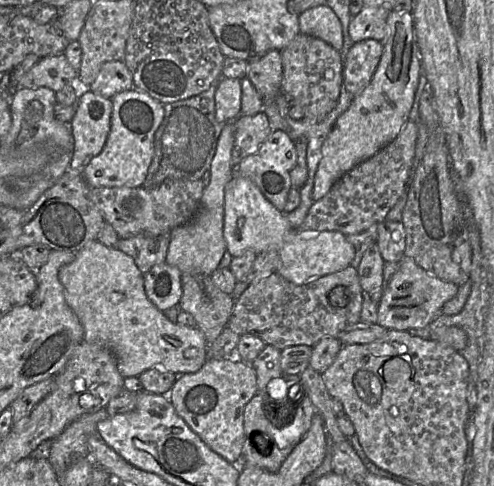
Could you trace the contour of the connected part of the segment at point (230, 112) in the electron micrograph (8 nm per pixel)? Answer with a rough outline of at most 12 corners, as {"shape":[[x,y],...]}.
{"shape":[[223,78],[215,94],[221,123],[241,115],[242,87]]}

